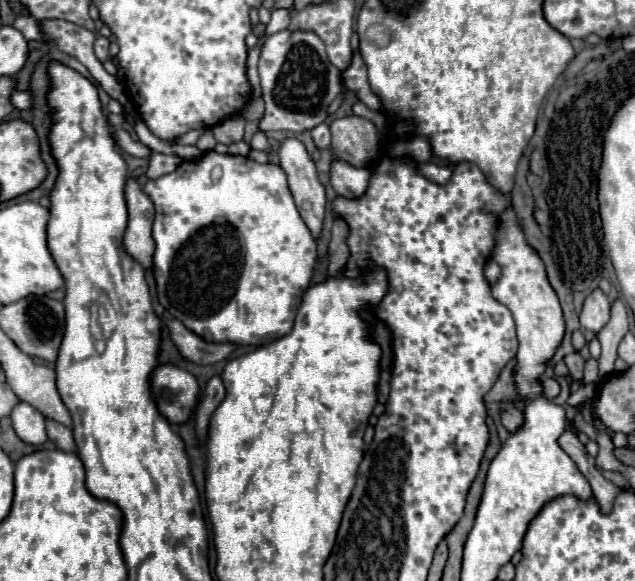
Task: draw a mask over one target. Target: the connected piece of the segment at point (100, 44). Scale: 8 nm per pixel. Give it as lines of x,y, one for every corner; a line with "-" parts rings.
99,36
95,40
95,56
97,56
99,62
109,60
109,40
105,36

